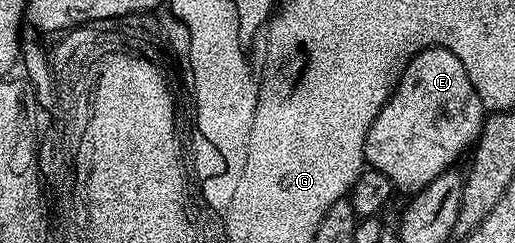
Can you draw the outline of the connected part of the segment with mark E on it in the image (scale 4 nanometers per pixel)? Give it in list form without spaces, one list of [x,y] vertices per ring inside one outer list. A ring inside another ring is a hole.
[[[427,48],[422,50],[406,66],[396,84],[392,96],[382,106],[378,118],[374,118],[374,126],[366,134],[364,159],[375,171],[386,174],[390,182],[397,188],[419,190],[427,188],[434,178],[449,171],[452,164],[464,151],[471,149],[480,138],[484,129],[486,109],[480,95],[474,90],[470,78],[466,74],[466,66],[450,50],[445,48]]]

